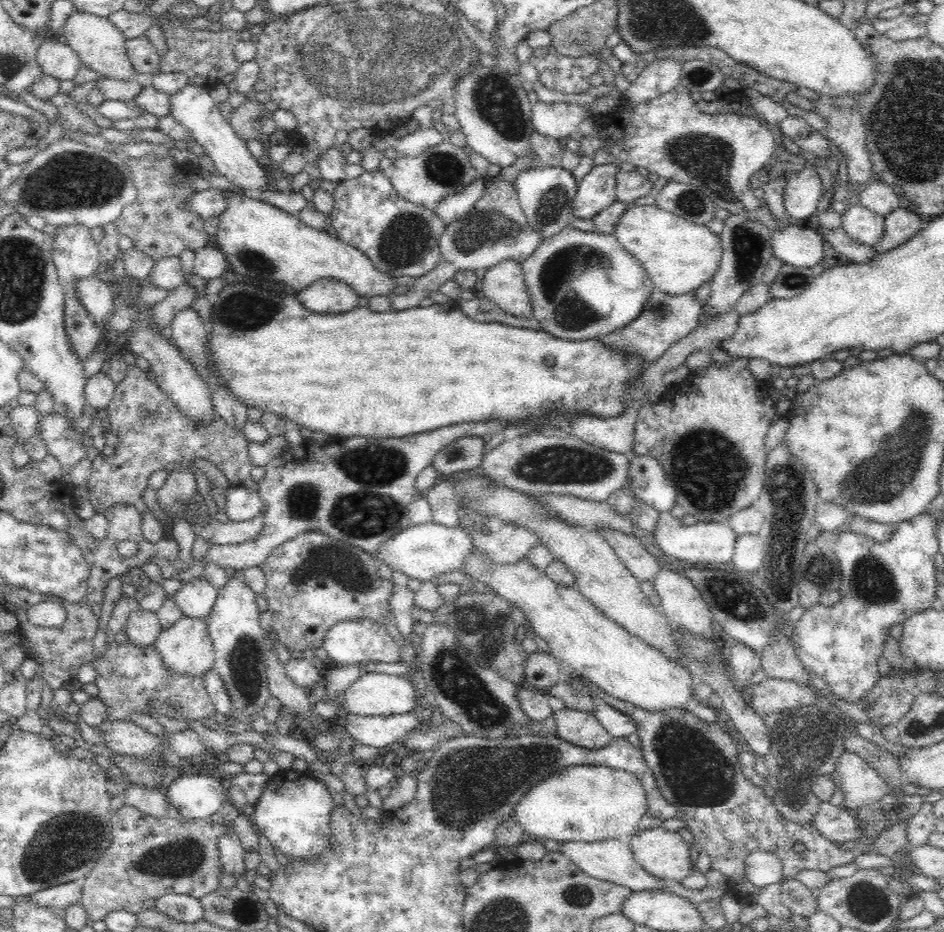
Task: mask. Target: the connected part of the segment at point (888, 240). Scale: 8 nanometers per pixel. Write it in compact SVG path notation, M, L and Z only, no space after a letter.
M905 208L894 209L885 216L884 238L874 244L872 249L880 252L890 252L900 244L908 242L914 234L922 230L922 218L917 213Z

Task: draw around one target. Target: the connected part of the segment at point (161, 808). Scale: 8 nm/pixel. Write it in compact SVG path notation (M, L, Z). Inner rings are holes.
M132 785L124 790L118 803L133 806L140 812L153 817L165 817L167 815L166 795L152 787Z

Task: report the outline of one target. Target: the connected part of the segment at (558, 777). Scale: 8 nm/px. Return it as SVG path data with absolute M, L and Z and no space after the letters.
M586 764L568 766L528 790L514 806L511 818L520 823L526 834L560 843L610 839L627 842L646 815L646 808L648 797L638 776L607 766Z

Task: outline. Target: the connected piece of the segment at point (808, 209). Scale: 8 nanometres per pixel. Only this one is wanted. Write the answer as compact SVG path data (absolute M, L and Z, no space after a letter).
M805 163L800 172L787 179L783 194L786 214L792 221L801 222L816 213L816 205L823 194L822 180L815 167Z

